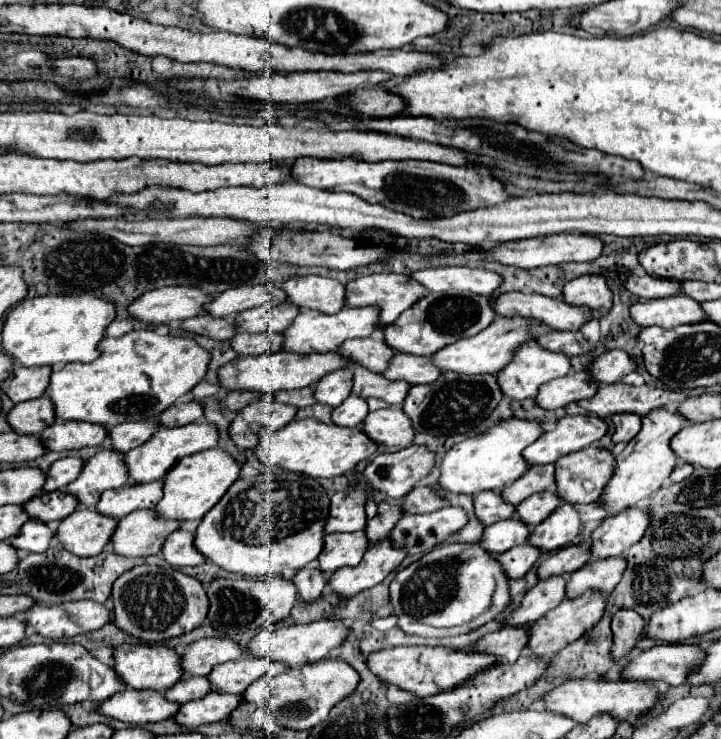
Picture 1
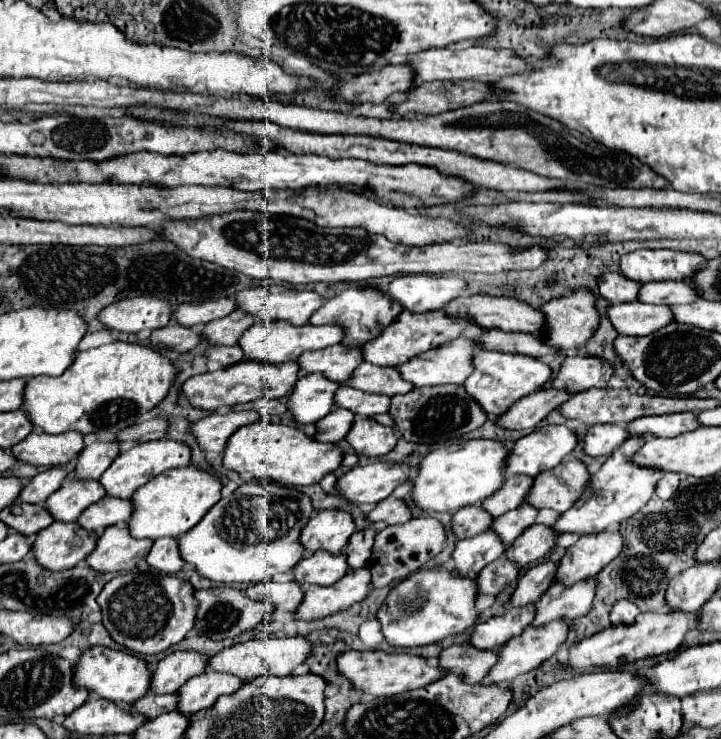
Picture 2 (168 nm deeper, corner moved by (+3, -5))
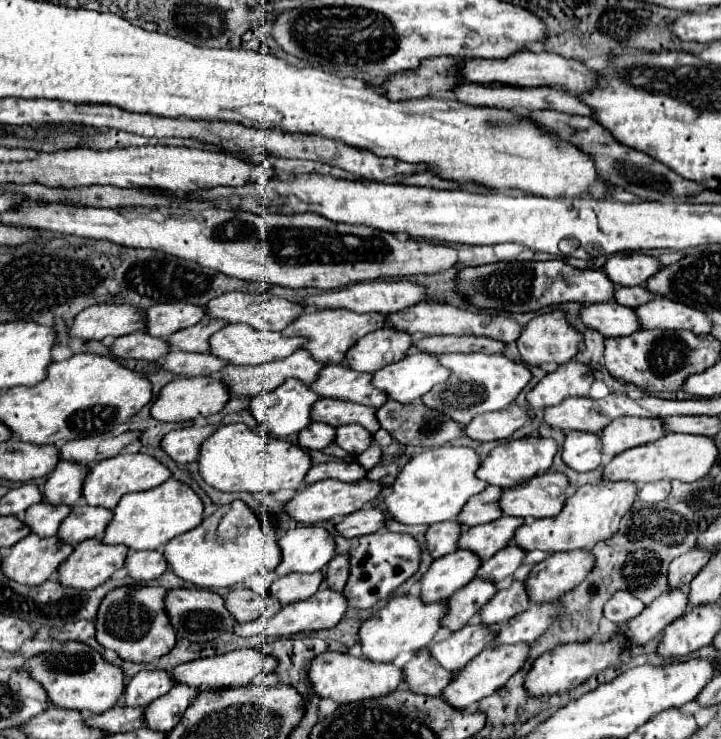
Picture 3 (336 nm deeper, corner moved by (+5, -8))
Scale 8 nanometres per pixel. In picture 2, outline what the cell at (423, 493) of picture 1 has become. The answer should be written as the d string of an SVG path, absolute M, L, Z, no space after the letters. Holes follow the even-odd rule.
M387 497L375 505L373 511L365 515L367 521L371 523L383 523L383 525L395 525L395 523L405 523L411 519L409 507L395 497Z

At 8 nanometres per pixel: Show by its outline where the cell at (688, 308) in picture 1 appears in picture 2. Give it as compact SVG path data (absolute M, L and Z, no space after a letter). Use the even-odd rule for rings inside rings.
M637 301L617 303L607 307L607 319L619 335L643 337L673 321L665 305L645 305Z

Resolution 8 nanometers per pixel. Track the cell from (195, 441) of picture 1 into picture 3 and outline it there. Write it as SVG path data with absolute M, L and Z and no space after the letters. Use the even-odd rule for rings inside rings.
M141 452L119 454L115 458L107 458L103 462L97 462L95 466L91 466L91 472L89 472L85 486L83 486L83 498L91 506L103 506L103 508L113 510L125 494L151 490L151 488L163 484L167 478L171 478L169 468L165 468L155 456L141 454Z

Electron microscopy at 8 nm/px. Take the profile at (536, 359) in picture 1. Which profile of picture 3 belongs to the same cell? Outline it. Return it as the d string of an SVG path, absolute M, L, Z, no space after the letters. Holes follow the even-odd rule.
M473 352L473 354L441 354L439 362L451 370L451 376L449 376L449 380L445 384L435 386L421 400L427 406L445 412L447 416L451 416L453 420L457 420L461 424L469 424L477 414L507 408L509 404L515 402L519 392L533 378L531 370L525 364L513 362L503 354L481 354L481 352Z

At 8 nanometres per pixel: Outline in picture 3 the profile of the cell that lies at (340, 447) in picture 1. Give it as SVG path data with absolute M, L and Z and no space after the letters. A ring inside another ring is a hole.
M221 424L219 430L211 438L207 438L207 442L201 444L201 456L199 456L199 470L201 470L203 480L215 486L217 490L262 492L264 495L269 495L269 498L277 496L277 498L287 498L289 501L296 495L309 468L311 468L311 456L307 450L303 450L301 446L293 446L291 442L283 438L259 434L257 430L247 428L245 424L227 424L227 426Z

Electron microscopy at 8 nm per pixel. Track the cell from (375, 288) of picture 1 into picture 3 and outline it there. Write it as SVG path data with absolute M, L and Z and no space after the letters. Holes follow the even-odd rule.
M325 308L325 310L317 310L317 312L303 312L291 326L287 326L283 330L285 336L303 336L309 342L305 344L305 350L311 352L313 358L317 358L319 362L325 364L339 364L345 360L345 354L351 346L357 344L359 338L367 336L369 332L375 332L379 328L385 326L385 314L375 314L375 312L367 312L367 314L357 314L351 310L343 310L343 308Z

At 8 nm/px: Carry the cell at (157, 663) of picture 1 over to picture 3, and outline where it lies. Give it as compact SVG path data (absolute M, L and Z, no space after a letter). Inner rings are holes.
M81 642L57 644L49 652L27 660L21 668L25 668L47 690L51 704L61 708L101 714L111 710L125 690L123 668L105 662L97 650Z

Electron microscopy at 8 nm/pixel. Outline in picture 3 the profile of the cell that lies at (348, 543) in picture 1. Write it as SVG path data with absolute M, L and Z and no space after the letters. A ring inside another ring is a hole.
M313 572L313 574L287 574L281 576L273 582L269 596L279 600L283 606L297 602L297 600L305 600L311 594L317 592L319 584L323 582L323 572Z

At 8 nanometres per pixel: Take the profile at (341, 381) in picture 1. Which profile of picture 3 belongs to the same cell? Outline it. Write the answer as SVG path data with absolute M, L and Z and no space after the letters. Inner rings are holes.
M289 378L283 386L275 388L273 392L263 392L257 398L251 400L251 412L257 418L259 426L265 430L265 434L271 436L291 436L299 434L303 428L311 424L311 406L319 400L319 394L311 390L305 382L299 382L299 378Z

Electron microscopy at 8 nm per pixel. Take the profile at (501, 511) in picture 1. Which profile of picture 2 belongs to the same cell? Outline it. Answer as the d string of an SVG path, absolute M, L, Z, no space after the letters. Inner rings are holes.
M465 507L465 511L453 513L455 539L469 539L489 529L493 517L481 507Z

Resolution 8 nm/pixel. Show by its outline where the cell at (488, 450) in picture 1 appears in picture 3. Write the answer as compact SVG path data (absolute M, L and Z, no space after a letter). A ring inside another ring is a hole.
M441 446L417 454L397 476L393 492L385 498L387 510L403 524L435 524L455 520L467 500L487 488L487 482L475 478L481 456L467 446Z

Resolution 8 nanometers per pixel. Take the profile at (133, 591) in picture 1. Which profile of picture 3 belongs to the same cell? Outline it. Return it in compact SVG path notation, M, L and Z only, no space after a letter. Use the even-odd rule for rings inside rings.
M119 586L111 590L103 598L103 604L97 612L97 642L103 648L115 650L123 660L131 662L149 662L165 656L177 642L175 628L167 618L167 610L163 610L163 598L167 596L167 588L153 586Z

